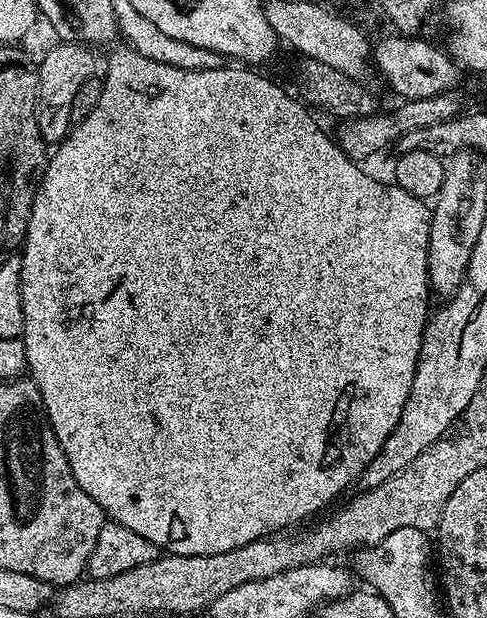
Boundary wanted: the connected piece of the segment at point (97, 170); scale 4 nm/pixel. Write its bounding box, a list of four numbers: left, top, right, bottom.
[20,44,432,556]

